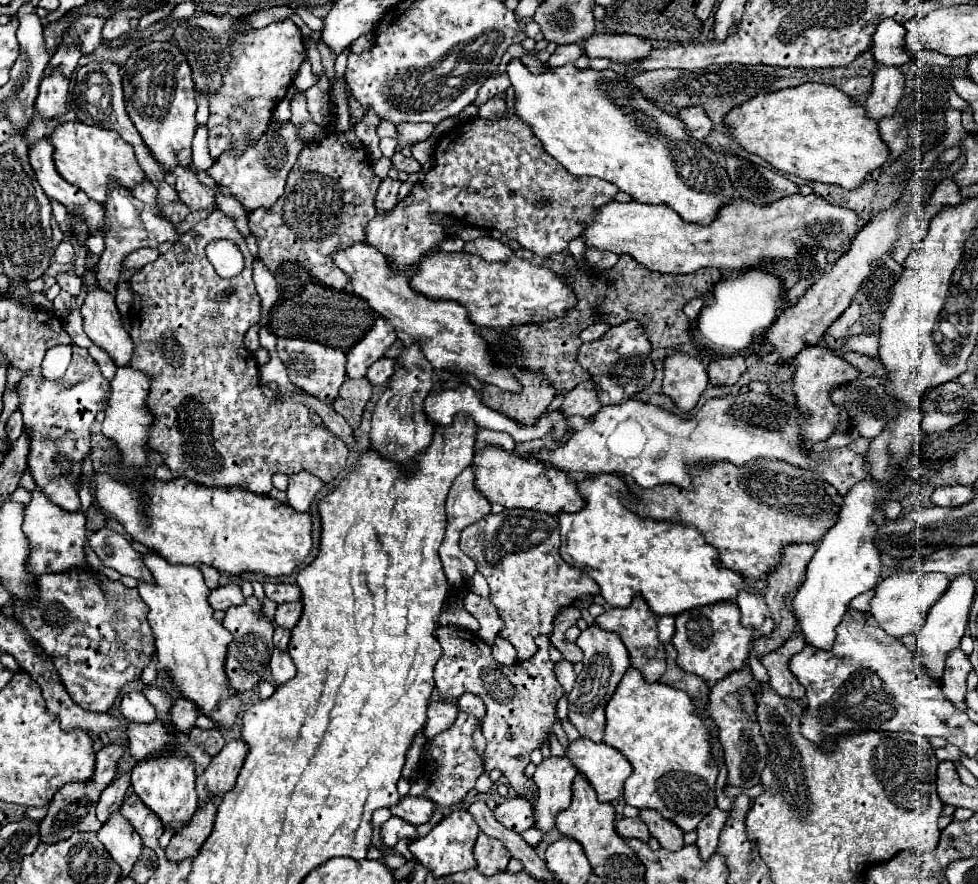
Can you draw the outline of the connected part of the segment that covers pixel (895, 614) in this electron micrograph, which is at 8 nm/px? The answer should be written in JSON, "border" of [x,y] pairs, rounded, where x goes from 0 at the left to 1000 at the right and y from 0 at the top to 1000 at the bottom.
{"border":[[[915,644],[907,655],[895,664],[895,675],[891,680],[891,693],[897,705],[913,721],[925,721],[929,716],[938,716],[946,705],[948,691],[956,684],[956,680],[968,669],[970,653],[966,648],[936,648],[925,644]]]}

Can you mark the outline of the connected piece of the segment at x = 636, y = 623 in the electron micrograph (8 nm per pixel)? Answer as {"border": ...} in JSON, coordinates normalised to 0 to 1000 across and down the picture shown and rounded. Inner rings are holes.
{"border":[[[651,673],[643,687],[619,689],[619,693],[612,696],[608,702],[612,709],[619,709],[621,714],[629,714],[635,718],[635,723],[645,741],[645,755],[653,757],[662,770],[672,770],[680,761],[680,755],[682,755],[680,732],[672,721],[672,716],[674,716],[672,714],[672,696],[668,696],[668,691],[662,687],[662,682],[657,680],[655,673]]]}

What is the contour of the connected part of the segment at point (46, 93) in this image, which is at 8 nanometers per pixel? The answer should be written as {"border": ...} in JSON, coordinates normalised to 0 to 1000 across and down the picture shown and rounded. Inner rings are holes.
{"border":[[[54,76],[52,83],[42,89],[40,96],[40,110],[36,114],[40,130],[46,135],[64,130],[69,126],[69,107],[71,107],[71,89],[62,83],[60,76]]]}

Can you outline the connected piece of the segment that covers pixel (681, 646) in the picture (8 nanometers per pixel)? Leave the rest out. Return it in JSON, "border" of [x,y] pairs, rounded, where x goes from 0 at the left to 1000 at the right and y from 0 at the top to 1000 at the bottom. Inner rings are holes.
{"border":[[[735,680],[723,687],[711,687],[707,691],[698,691],[698,696],[690,698],[690,718],[688,730],[692,734],[692,750],[723,773],[731,773],[741,764],[760,757],[770,725],[770,712],[758,707],[758,691],[747,680]]]}

